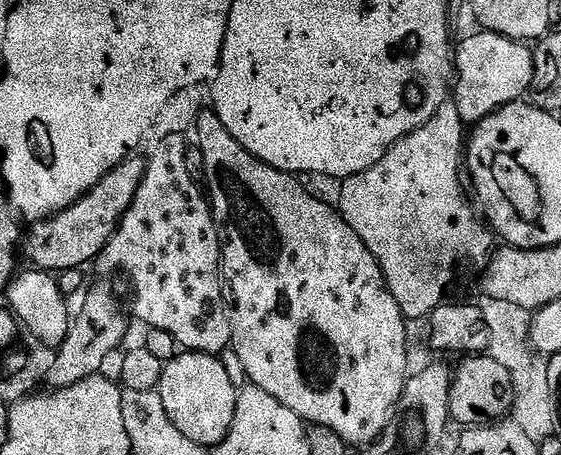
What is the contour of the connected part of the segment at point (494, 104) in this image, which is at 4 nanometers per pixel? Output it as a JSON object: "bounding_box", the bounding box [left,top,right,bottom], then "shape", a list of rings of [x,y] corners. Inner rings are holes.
{"bounding_box":[452,32,532,125],"shape":[[[477,32],[457,42],[454,49],[452,102],[466,125],[475,125],[506,104],[517,102],[532,83],[532,51],[529,46],[504,35]]]}

